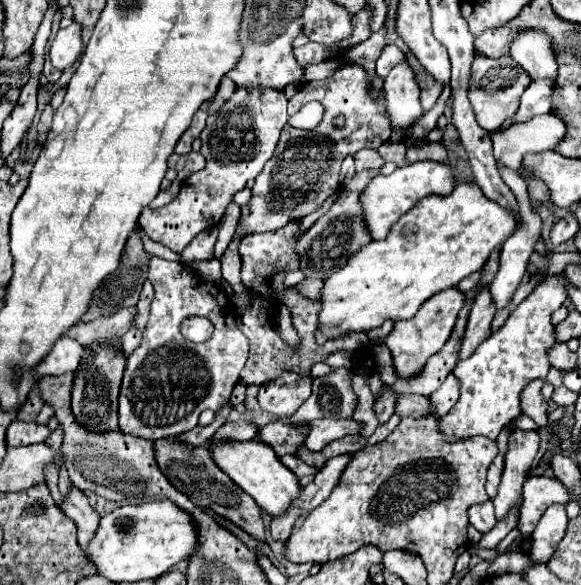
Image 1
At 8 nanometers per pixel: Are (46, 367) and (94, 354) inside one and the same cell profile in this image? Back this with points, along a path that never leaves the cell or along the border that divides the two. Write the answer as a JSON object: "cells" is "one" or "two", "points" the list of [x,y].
{"cells":"two","points":[[74,373],[77,371],[77,368],[81,365],[84,346]]}

